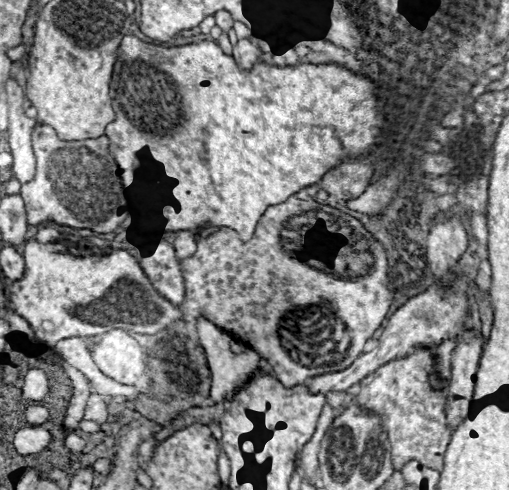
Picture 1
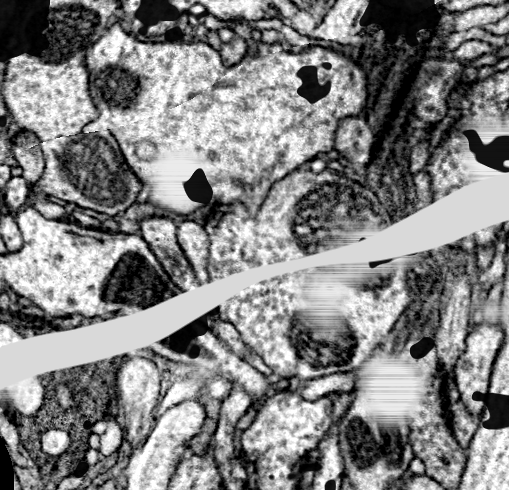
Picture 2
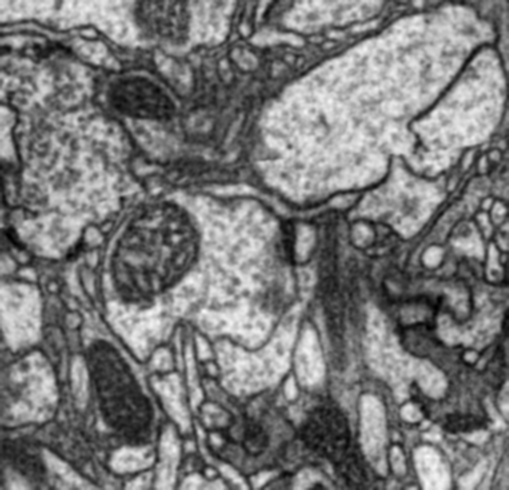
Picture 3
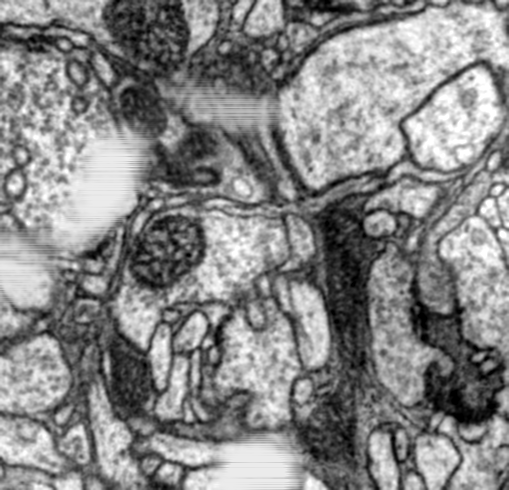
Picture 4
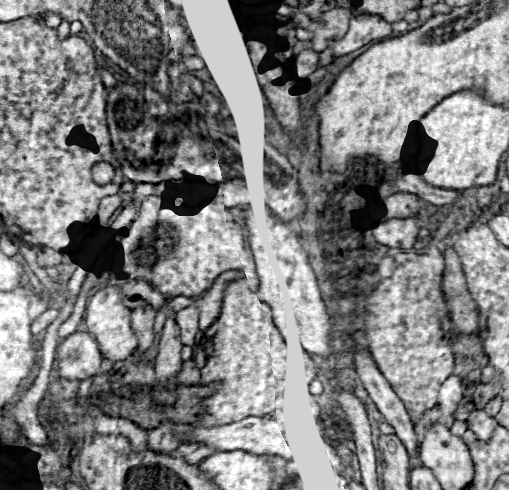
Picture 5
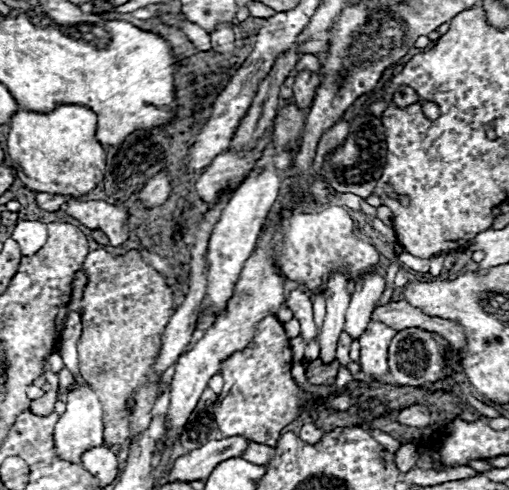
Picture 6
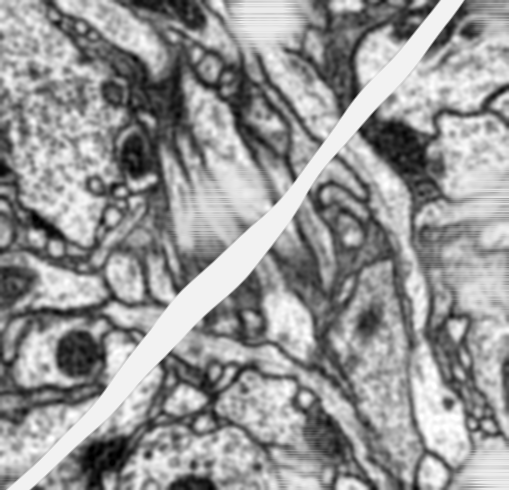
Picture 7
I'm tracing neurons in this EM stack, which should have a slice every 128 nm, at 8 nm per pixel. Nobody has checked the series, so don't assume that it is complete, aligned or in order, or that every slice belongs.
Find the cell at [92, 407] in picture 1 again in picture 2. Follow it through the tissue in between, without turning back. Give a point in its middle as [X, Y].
[110, 441]

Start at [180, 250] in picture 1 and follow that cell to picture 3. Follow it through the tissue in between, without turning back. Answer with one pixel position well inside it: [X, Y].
[306, 235]

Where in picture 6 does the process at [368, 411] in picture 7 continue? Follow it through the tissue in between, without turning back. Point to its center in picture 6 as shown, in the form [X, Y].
[127, 302]

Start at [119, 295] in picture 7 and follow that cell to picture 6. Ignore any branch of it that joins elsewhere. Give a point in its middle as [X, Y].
[370, 288]

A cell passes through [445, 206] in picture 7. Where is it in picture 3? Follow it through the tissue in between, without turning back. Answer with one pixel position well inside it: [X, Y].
[361, 233]

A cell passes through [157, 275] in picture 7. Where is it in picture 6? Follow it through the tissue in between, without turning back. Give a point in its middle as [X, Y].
[337, 299]

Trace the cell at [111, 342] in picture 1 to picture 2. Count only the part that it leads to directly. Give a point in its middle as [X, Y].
[138, 382]

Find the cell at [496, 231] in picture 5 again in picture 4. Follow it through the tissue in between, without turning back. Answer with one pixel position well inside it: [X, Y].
[487, 209]

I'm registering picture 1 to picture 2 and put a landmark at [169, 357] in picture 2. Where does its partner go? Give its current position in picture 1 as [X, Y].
[151, 338]

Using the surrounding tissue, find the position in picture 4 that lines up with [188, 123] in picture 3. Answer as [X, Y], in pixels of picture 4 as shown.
[178, 130]

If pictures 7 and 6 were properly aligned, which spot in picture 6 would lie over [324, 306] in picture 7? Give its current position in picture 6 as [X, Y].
[205, 294]

